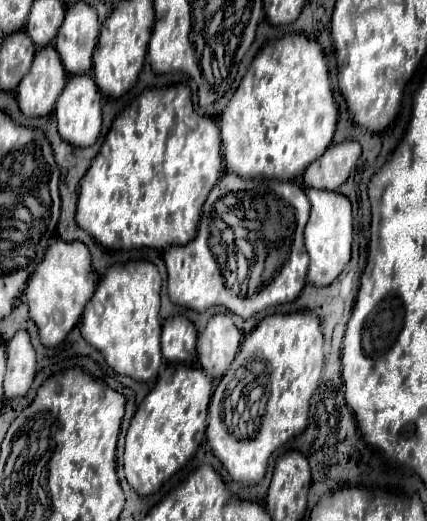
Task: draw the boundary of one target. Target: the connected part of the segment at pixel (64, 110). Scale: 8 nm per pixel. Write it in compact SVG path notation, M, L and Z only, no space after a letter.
M69 77L55 107L57 131L61 139L73 147L91 147L101 133L101 97L91 77Z

